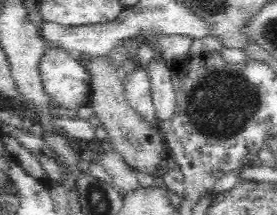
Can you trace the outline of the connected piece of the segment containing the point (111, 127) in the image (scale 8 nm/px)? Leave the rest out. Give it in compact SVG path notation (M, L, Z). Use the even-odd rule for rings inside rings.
M92 57L89 62L84 62L90 71L92 84L92 97L89 104L100 122L104 125L109 136L107 143L118 151L125 163L138 173L153 176L158 171L163 157L167 153L164 136L154 123L145 121L128 104L123 90L123 76L121 69L112 64L108 57Z

